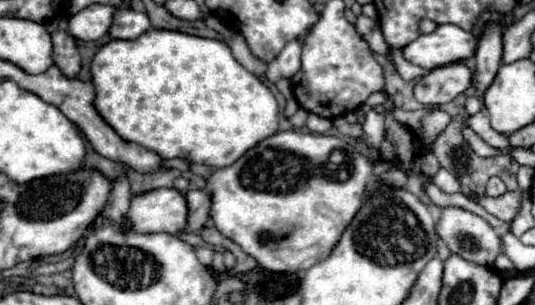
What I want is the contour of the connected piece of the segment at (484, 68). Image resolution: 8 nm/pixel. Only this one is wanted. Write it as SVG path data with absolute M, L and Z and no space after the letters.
M491 22L479 40L475 58L477 58L477 72L475 72L475 88L477 88L477 98L483 102L485 90L493 84L499 66L501 66L501 34L503 28L497 22Z

